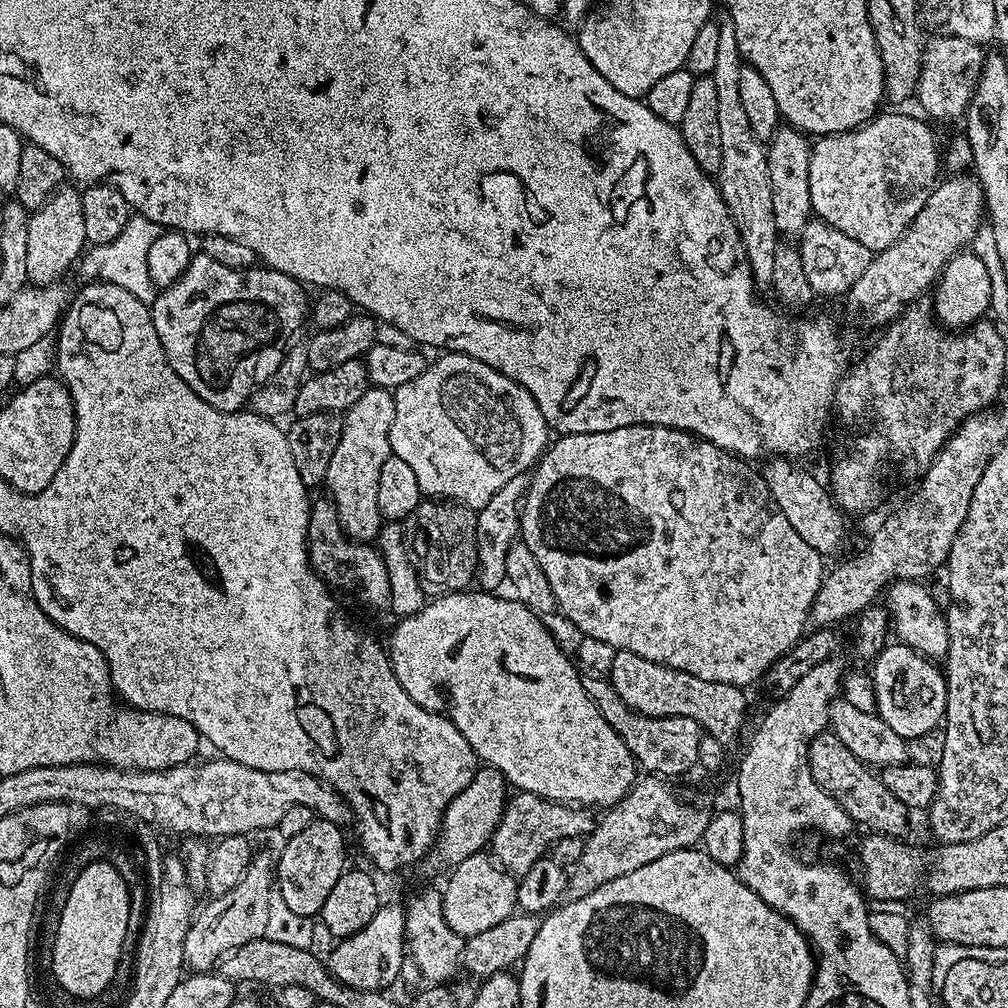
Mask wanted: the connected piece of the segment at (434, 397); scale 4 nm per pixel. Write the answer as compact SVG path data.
M444 352L437 356L440 357L436 361L433 359L428 368L422 374L418 374L418 378L414 378L414 382L406 382L406 386L398 386L392 392L394 398L394 423L390 425L392 455L402 458L402 462L408 463L410 470L414 470L420 491L425 497L435 498L440 502L464 504L468 508L479 510L486 506L486 502L489 502L510 478L514 478L515 475L525 475L539 461L549 447L550 429L542 418L542 410L538 410L538 402L525 388L518 386L518 382L506 378L506 374L486 366L486 362L478 362L461 352Z

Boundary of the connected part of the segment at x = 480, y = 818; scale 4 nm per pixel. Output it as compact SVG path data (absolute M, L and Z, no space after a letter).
M483 765L476 771L474 778L448 804L440 824L440 832L431 851L421 860L421 869L428 874L449 871L460 865L476 852L483 851L490 843L492 834L501 821L508 801L508 783L503 774L493 767Z

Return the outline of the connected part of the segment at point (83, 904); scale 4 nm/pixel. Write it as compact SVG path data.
M96 860L82 870L71 887L66 906L62 907L57 937L54 938L50 972L56 975L53 976L55 983L82 1001L103 997L122 954L130 904L127 884L109 860Z

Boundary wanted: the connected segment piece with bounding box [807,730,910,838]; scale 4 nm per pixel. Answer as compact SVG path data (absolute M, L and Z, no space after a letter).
M825 730L812 739L807 757L814 782L818 782L822 791L839 802L853 825L860 827L861 824L862 827L868 828L864 830L871 830L881 836L900 838L905 835L903 832L908 828L910 810L902 806L902 802L898 802L898 798L894 798L890 790L886 790L879 775L869 765L854 758L854 754L850 754L850 750L846 750L846 746L838 742L832 731Z

